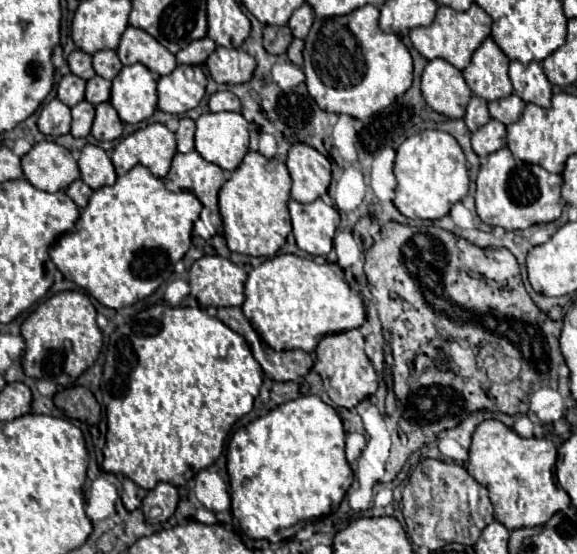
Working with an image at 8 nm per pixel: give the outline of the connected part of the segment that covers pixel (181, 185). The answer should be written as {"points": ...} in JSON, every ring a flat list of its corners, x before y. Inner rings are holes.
{"points":[[196,151,192,153,179,153,177,152,172,159,172,167,164,179,166,187,170,191,178,191,178,189,186,189,190,193,194,193,200,201,202,201,203,209,200,213,198,221,194,223,193,233,203,239,210,239,212,235,218,233,218,229,222,227,222,219,220,219,220,212,218,206,218,193,221,186,226,181,224,171,214,165,214,163,208,163,206,159,202,159]]}

